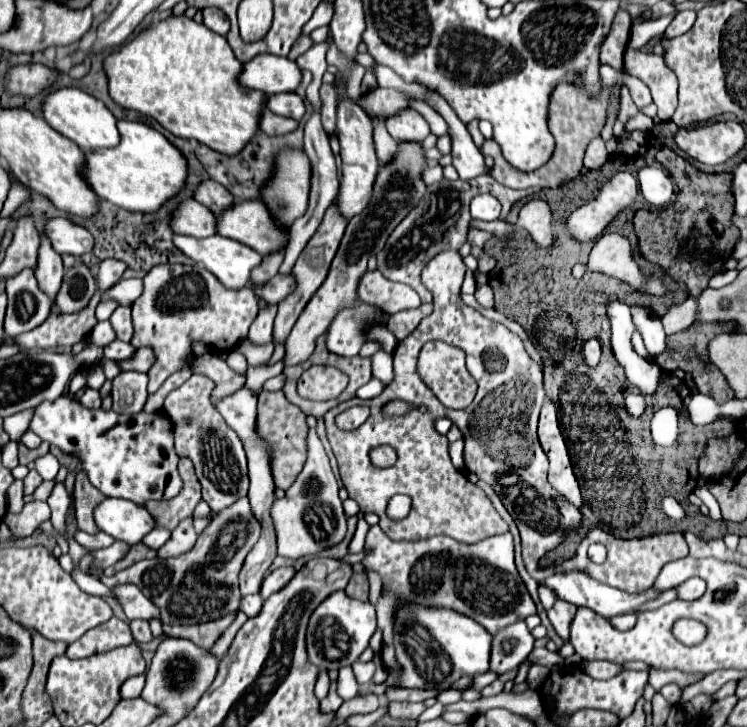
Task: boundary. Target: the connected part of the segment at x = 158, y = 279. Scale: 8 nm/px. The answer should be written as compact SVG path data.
M160 264L154 266L142 282L144 292L132 304L134 336L130 344L134 348L146 346L154 350L156 362L148 370L148 394L154 394L170 374L184 368L188 358L194 354L194 342L202 342L204 346L220 354L232 352L238 346L238 342L248 336L248 328L260 312L258 298L252 288L228 290L212 272L208 272L200 264Z

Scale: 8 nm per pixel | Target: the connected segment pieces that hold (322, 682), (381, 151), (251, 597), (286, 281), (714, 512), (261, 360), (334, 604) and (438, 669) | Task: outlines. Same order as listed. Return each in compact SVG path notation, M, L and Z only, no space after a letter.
M320 670L318 680L316 680L316 696L318 696L320 700L322 700L322 698L326 698L328 688L330 688L330 678L328 678L328 672L326 672L326 670Z
M372 118L374 122L374 146L376 146L376 154L378 154L378 162L386 164L392 154L396 152L396 142L392 140L392 136L384 130L384 120L382 118Z
M248 594L248 596L240 598L240 610L248 618L252 618L256 612L260 612L260 606L262 606L262 596L260 594Z
M276 274L276 278L272 278L264 288L256 290L258 296L262 296L266 302L270 304L278 304L282 302L286 296L290 296L296 290L296 278L294 274Z
M704 484L704 486L698 486L698 488L694 490L694 494L696 494L696 496L698 496L698 498L700 498L700 500L702 500L702 502L704 502L708 508L710 508L710 516L718 520L718 518L720 518L718 502L716 502L716 500L714 500L714 496L710 494L710 490L708 490L708 484Z
M244 340L244 342L240 342L240 346L236 350L240 350L246 356L250 366L266 366L266 362L270 362L270 358L272 358L274 344L268 344L268 346L248 346L248 340Z
M344 590L332 592L320 606L312 612L306 630L306 650L308 660L318 668L338 670L350 666L368 648L368 642L376 630L376 612L370 602L360 602L350 598Z
M402 606L396 612L394 646L396 658L402 666L400 678L396 678L396 674L388 674L388 680L384 684L368 688L368 692L382 696L388 686L446 690L462 676L472 678L490 670L492 636L478 622L464 614L456 614L454 610L426 610L424 606Z

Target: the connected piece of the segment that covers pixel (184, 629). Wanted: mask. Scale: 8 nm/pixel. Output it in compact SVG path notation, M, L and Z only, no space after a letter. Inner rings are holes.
M230 612L218 620L206 622L206 624L196 624L196 626L164 626L164 632L174 638L188 638L196 642L198 646L212 648L214 642L220 638L220 634L234 622L236 612Z

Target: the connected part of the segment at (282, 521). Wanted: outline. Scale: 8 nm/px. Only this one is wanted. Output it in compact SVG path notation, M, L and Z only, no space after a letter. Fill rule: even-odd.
M310 434L308 448L310 454L304 464L304 470L298 474L296 482L286 490L284 498L276 498L270 508L270 516L278 538L278 554L286 558L312 556L322 548L338 544L346 534L346 514L342 508L342 500L338 496L338 482L332 474L322 442L316 434Z

